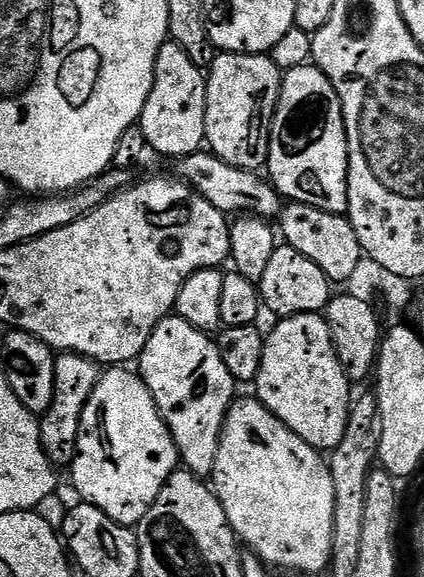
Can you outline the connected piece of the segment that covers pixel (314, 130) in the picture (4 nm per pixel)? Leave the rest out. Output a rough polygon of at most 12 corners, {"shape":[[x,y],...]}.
{"shape":[[283,73],[265,172],[280,197],[347,211],[341,98]]}

